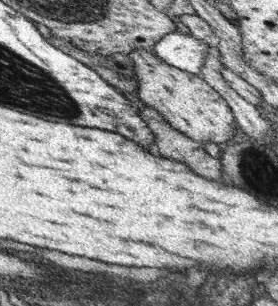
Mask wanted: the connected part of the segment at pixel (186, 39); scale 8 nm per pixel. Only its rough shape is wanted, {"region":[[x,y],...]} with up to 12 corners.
{"region":[[172,31],[151,51],[200,76],[208,45]]}

